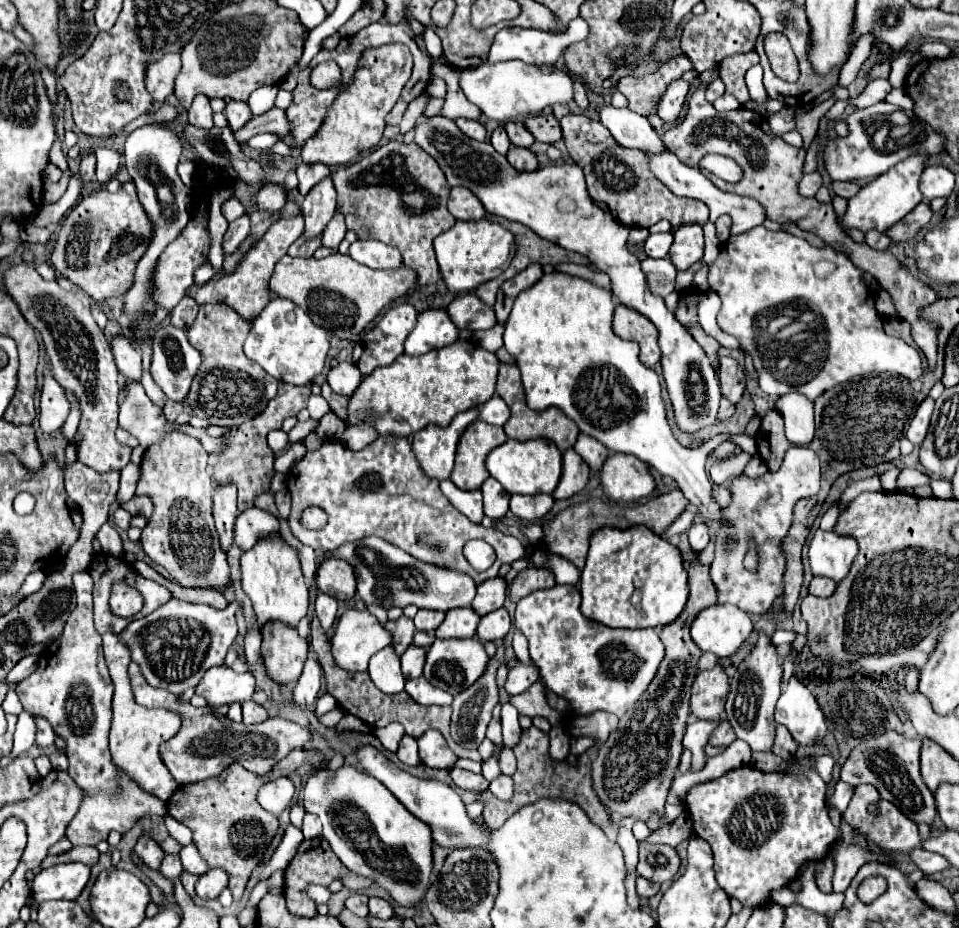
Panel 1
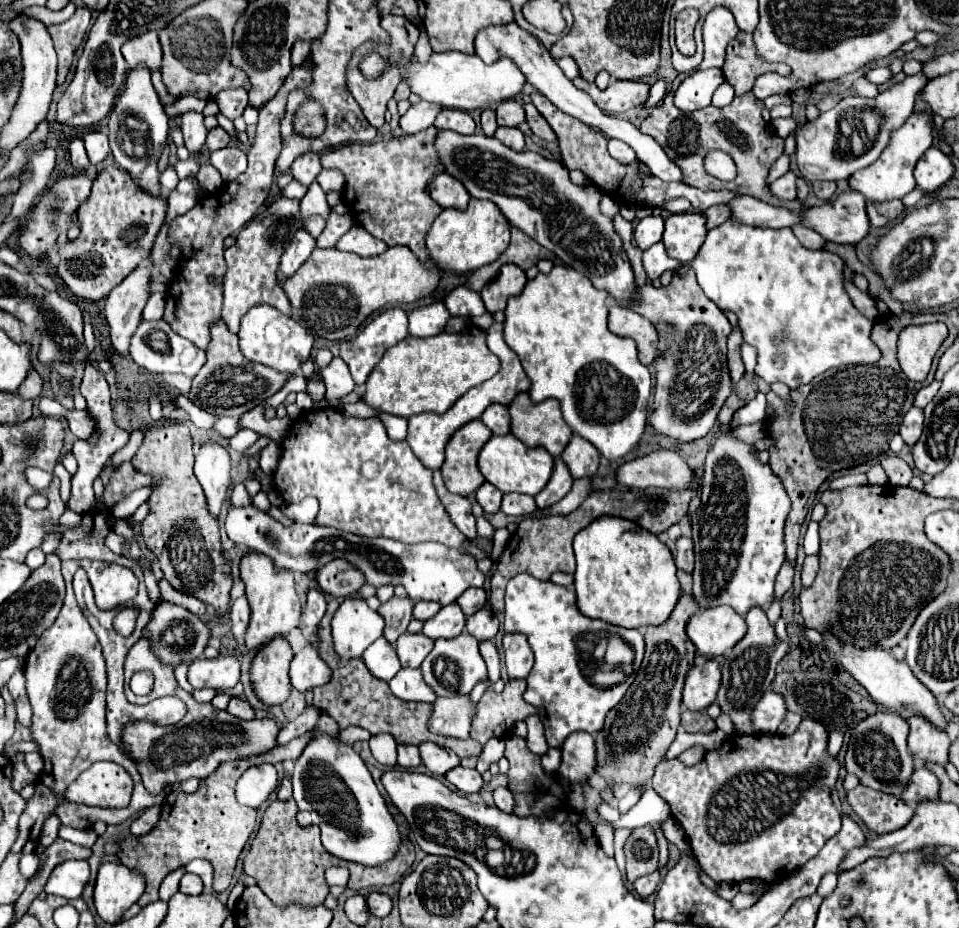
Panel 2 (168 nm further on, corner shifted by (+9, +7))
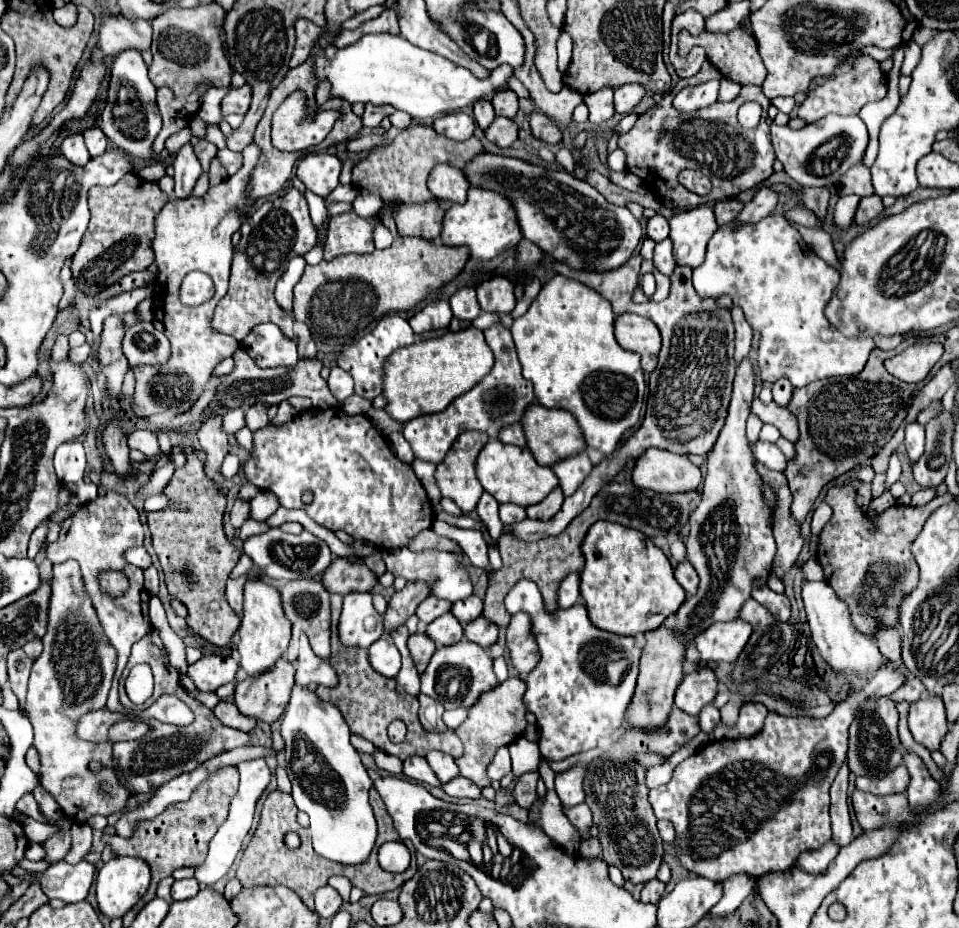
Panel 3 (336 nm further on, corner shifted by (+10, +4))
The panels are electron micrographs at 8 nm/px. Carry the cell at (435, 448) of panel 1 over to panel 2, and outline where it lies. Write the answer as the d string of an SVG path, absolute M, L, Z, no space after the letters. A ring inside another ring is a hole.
M493 324L487 330L487 346L489 350L499 356L501 360L501 370L487 382L483 382L483 386L475 386L471 388L467 394L463 394L445 414L417 414L409 418L409 434L407 434L407 444L411 446L413 454L429 468L429 470L439 470L443 460L445 460L445 444L449 442L449 438L455 434L455 430L459 430L461 426L465 426L469 420L479 420L481 412L485 412L485 408L489 404L503 404L509 406L513 402L513 398L519 392L529 392L529 378L525 376L521 362L517 360L517 354L505 344L503 338L503 324Z

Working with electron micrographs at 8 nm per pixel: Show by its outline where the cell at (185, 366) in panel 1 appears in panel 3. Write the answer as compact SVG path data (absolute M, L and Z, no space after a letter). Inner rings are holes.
M152 323L128 327L122 349L130 365L162 365L170 359L170 341Z

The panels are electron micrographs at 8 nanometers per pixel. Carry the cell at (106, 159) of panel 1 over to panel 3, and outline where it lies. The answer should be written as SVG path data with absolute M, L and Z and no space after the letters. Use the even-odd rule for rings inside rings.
M92 127L92 129L86 129L84 131L84 141L86 141L86 147L88 147L88 153L92 157L98 157L102 153L106 153L106 145L108 145L108 139L106 135L102 133L100 127Z

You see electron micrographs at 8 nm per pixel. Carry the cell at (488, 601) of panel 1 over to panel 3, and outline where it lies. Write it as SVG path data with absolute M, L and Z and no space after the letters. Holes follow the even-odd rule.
M470 595L470 597L466 597L466 599L460 599L460 601L456 601L456 603L452 605L450 613L452 613L462 625L466 625L466 623L470 623L472 619L476 619L476 617L482 613L482 599L478 599L476 595Z

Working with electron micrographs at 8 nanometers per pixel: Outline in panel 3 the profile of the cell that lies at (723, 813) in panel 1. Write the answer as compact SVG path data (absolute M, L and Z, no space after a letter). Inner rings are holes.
M884 667L870 683L848 695L848 699L838 703L834 711L824 719L786 719L776 713L768 713L760 735L754 735L752 739L712 741L680 765L676 765L672 779L666 785L650 789L650 805L658 819L668 819L674 823L680 863L688 871L718 883L738 873L746 873L758 879L766 873L792 869L800 853L820 849L824 843L828 843L832 837L828 791L842 763L846 761L848 727L854 721L856 713L864 707L866 699L880 699L884 695L890 695L904 681L906 675L902 667Z

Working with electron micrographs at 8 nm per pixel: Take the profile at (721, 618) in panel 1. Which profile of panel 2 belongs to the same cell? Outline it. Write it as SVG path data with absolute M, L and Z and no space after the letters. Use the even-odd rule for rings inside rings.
M729 606L701 610L691 616L687 624L687 636L695 644L697 652L707 658L723 656L745 636L745 632L745 618Z

